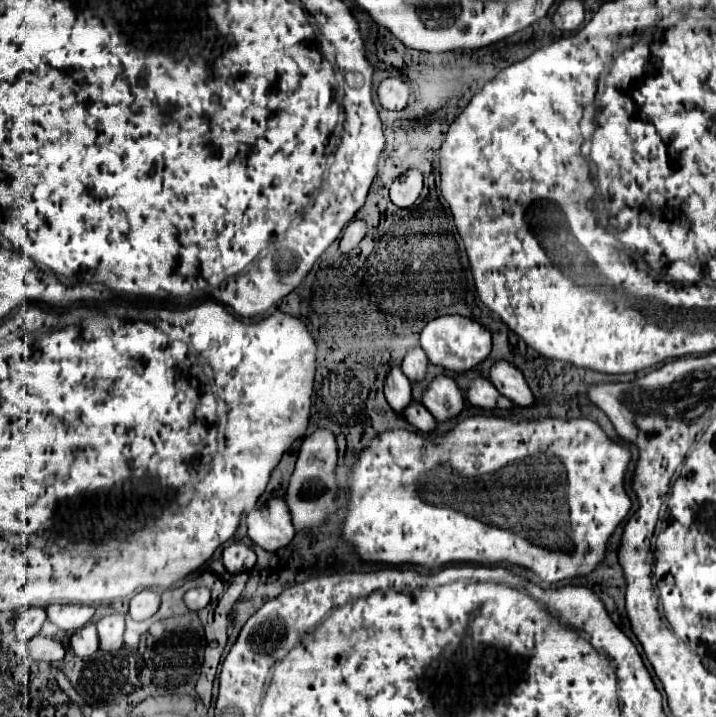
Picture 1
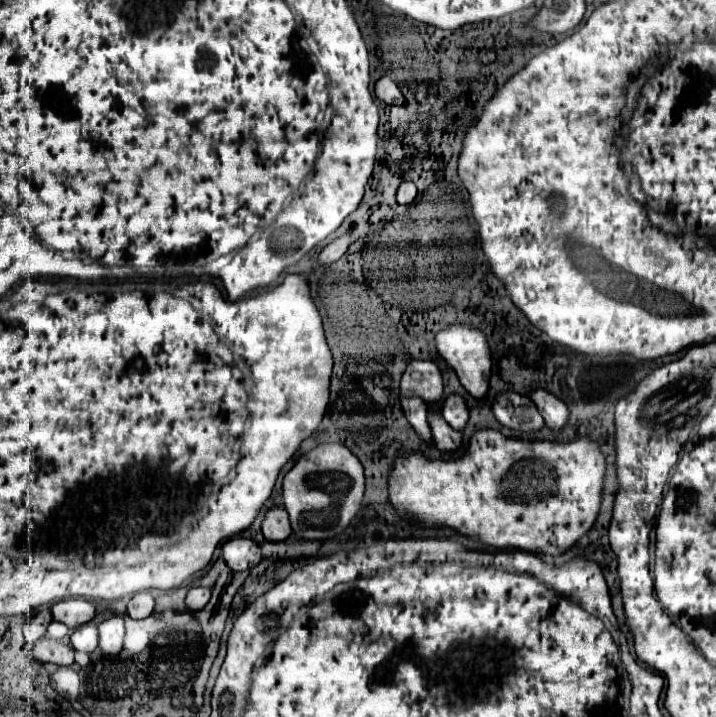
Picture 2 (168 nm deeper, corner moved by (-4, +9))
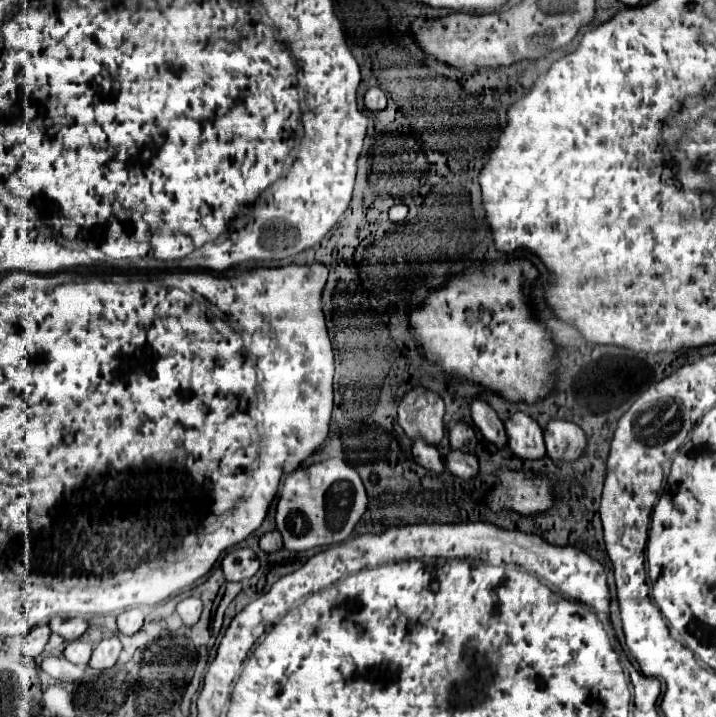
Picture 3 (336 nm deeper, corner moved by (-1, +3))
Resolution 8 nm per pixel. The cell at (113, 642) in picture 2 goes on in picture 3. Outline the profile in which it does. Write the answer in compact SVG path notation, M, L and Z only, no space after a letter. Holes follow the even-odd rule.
M117 636L103 638L93 650L89 666L95 668L95 670L107 670L107 668L115 666L115 662L119 658L119 652L121 652L121 642L119 642Z

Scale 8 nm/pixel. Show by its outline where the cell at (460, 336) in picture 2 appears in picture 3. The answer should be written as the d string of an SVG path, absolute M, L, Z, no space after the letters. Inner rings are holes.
M473 400L471 402L471 418L473 418L473 424L483 432L483 436L489 442L493 442L499 448L505 446L507 436L503 430L503 422L485 400Z

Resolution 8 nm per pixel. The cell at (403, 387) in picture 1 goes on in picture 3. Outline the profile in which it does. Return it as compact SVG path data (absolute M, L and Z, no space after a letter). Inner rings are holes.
M415 438L413 440L413 458L417 464L421 464L427 470L435 470L435 472L443 472L445 464L441 460L441 454L437 452L435 446L427 444L423 438Z

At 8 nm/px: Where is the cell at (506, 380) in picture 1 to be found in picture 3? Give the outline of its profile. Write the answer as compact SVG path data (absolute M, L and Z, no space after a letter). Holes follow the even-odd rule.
M549 420L545 426L545 446L549 448L547 456L553 460L575 460L585 450L583 430L567 420Z

